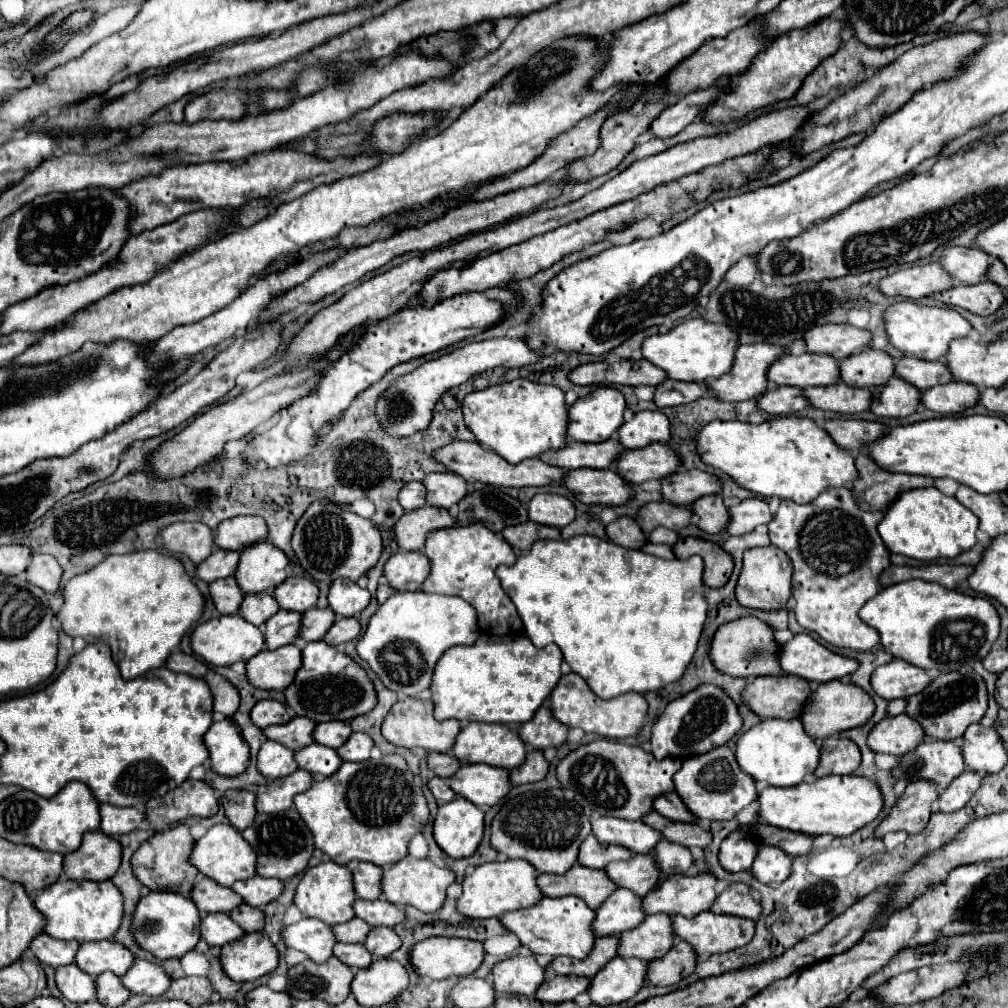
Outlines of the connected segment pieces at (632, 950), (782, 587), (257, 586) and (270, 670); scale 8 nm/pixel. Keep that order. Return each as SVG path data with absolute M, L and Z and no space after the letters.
M645 916L645 920L619 936L619 958L639 958L657 960L669 952L673 946L671 918L669 916Z
M749 548L743 556L743 570L737 580L735 596L737 602L745 608L755 608L755 610L781 610L785 608L789 596L791 596L791 560L789 556L775 548Z
M259 542L241 550L237 572L233 574L233 578L245 594L273 590L287 578L287 564L289 560L279 548L273 548L273 544L269 542Z
M295 644L281 646L273 652L263 650L257 656L253 656L251 660L247 660L247 680L255 688L261 688L261 690L285 690L293 682L293 676L299 666L301 666L301 650Z

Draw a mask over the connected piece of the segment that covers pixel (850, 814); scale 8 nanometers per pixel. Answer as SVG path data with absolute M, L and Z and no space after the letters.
M825 776L815 782L801 782L793 788L767 786L759 792L757 800L759 816L767 824L807 836L849 836L865 824L873 822L883 808L883 796L877 784L863 776Z

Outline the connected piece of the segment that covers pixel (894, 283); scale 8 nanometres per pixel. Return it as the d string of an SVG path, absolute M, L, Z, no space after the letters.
M925 264L925 266L911 266L897 270L895 274L879 280L879 292L885 296L905 296L905 298L921 298L933 292L943 292L945 288L951 288L955 282L945 276L945 270L937 264Z

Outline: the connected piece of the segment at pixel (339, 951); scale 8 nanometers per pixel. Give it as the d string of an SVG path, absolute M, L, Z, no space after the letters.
M335 944L333 956L353 968L367 968L371 962L371 956L369 952L365 952L363 944Z

